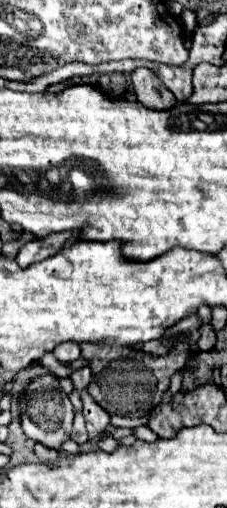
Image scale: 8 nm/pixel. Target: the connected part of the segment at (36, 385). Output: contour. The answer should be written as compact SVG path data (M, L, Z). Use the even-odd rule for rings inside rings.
M51 374L33 380L29 384L27 392L21 396L21 426L23 426L23 432L27 434L27 438L33 438L35 442L39 442L47 448L61 450L63 442L71 434L73 416L75 416L75 412L73 412L73 404L69 402L69 396L61 390L57 378L51 376Z

